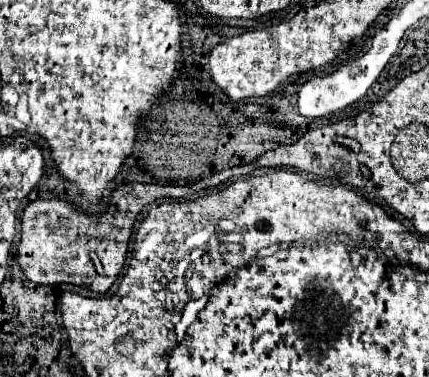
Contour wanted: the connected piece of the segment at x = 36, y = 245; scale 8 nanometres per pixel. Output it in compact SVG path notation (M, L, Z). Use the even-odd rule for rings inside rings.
M126 183L112 191L110 209L100 217L88 217L84 211L74 209L70 203L64 203L60 199L36 199L22 213L22 223L20 223L22 233L16 249L18 265L24 269L26 277L34 283L42 283L42 285L72 283L80 287L90 285L86 289L106 293L116 281L124 265L130 233L138 213L142 211L144 205L154 203L156 199L166 195L184 197L186 189L180 189L176 185L162 187L162 185L148 185L148 183ZM100 225L102 229L96 231L94 227ZM98 233L100 233L100 241L96 239Z

